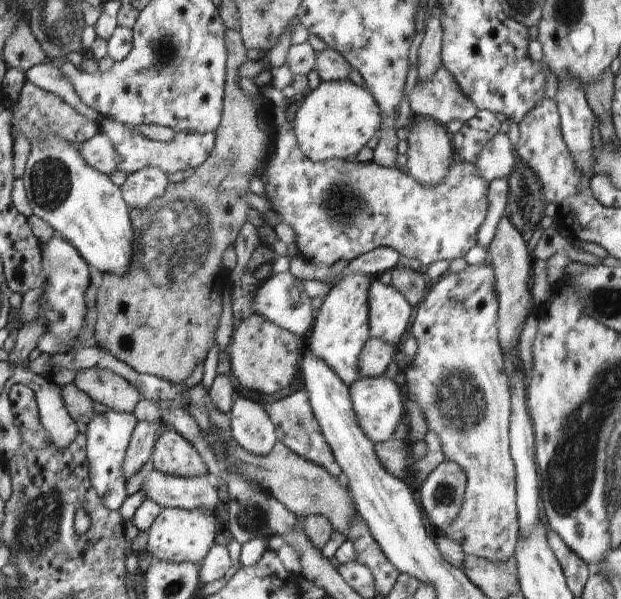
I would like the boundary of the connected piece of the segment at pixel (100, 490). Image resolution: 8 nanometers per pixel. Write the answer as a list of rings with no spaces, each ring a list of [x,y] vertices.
[[[105,411],[96,413],[87,423],[86,456],[88,459],[90,482],[101,502],[108,510],[117,511],[127,499],[126,479],[122,470],[123,460],[138,419],[131,413]]]

